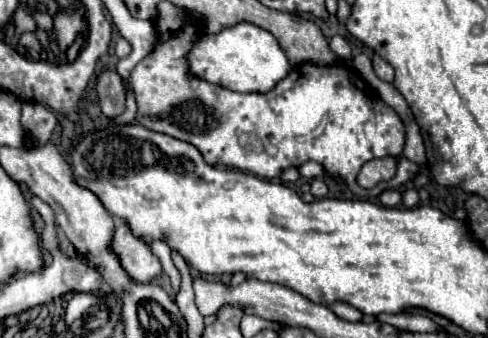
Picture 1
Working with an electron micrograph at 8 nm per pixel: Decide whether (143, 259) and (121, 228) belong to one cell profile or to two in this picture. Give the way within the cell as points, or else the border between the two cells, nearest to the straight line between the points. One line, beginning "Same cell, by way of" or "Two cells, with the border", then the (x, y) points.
Same cell, by way of (127, 247)

